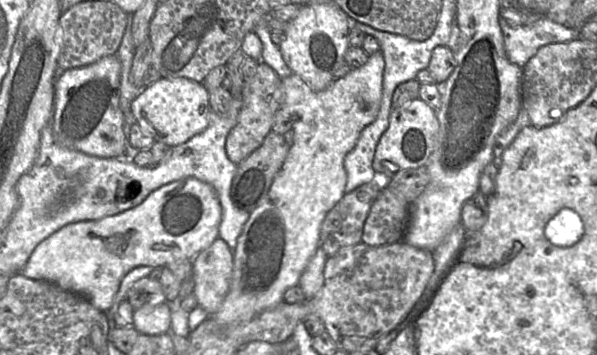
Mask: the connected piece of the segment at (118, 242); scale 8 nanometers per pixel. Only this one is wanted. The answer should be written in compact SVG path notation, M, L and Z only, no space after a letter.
M194 177L180 179L151 192L139 205L98 220L70 223L42 240L32 251L20 274L43 280L86 298L106 312L113 305L122 278L137 266L163 268L179 259L193 259L219 236L222 208L214 187Z

